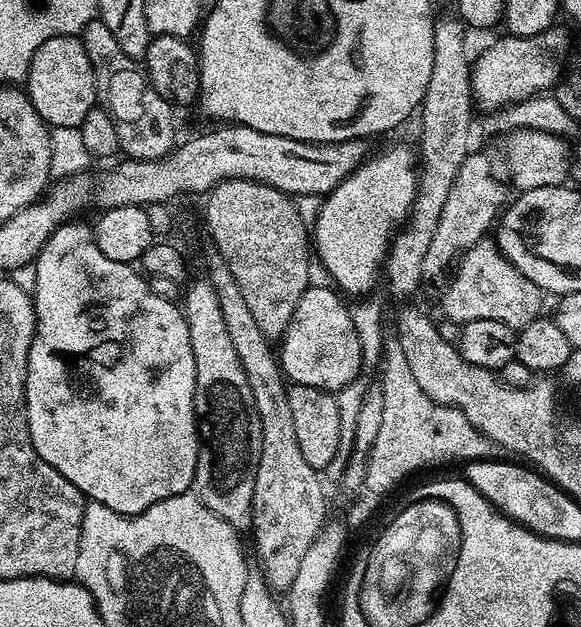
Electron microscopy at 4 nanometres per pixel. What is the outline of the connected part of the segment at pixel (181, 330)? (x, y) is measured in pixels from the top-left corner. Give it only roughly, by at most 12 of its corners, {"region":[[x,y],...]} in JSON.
{"region":[[93,228],[34,260],[30,441],[137,515],[196,482],[183,310]]}

